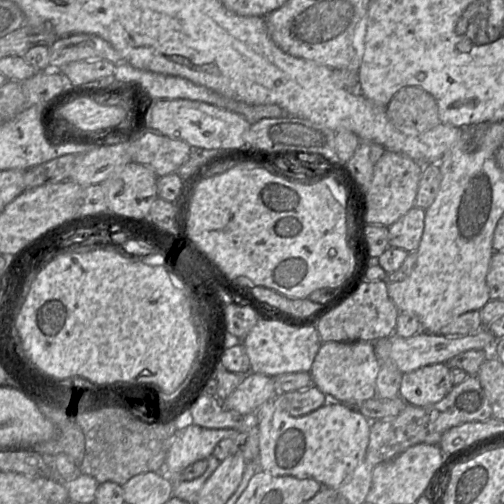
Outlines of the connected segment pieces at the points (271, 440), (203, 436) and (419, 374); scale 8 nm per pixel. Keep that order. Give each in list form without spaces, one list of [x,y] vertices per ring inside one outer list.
[[[329,400],[325,405],[303,416],[292,416],[274,406],[274,401],[264,403],[257,411],[259,428],[259,469],[273,476],[313,478],[322,487],[338,488],[365,459],[370,439],[371,421],[357,409],[341,402]]]
[[[195,424],[177,430],[165,460],[165,474],[173,483],[184,481],[181,473],[185,468],[196,461],[208,459],[222,439],[233,440],[239,432],[234,429],[208,429]]]
[[[432,364],[403,374],[399,396],[409,405],[425,407],[440,402],[453,386],[448,365]]]

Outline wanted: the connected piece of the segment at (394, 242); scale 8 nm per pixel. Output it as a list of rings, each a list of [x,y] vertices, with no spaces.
[[[413,207],[388,228],[389,247],[416,252],[424,230],[425,210]]]

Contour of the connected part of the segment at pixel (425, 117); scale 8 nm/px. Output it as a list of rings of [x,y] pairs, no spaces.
[[[420,86],[400,88],[386,106],[386,114],[396,129],[420,134],[441,123],[435,98]]]

